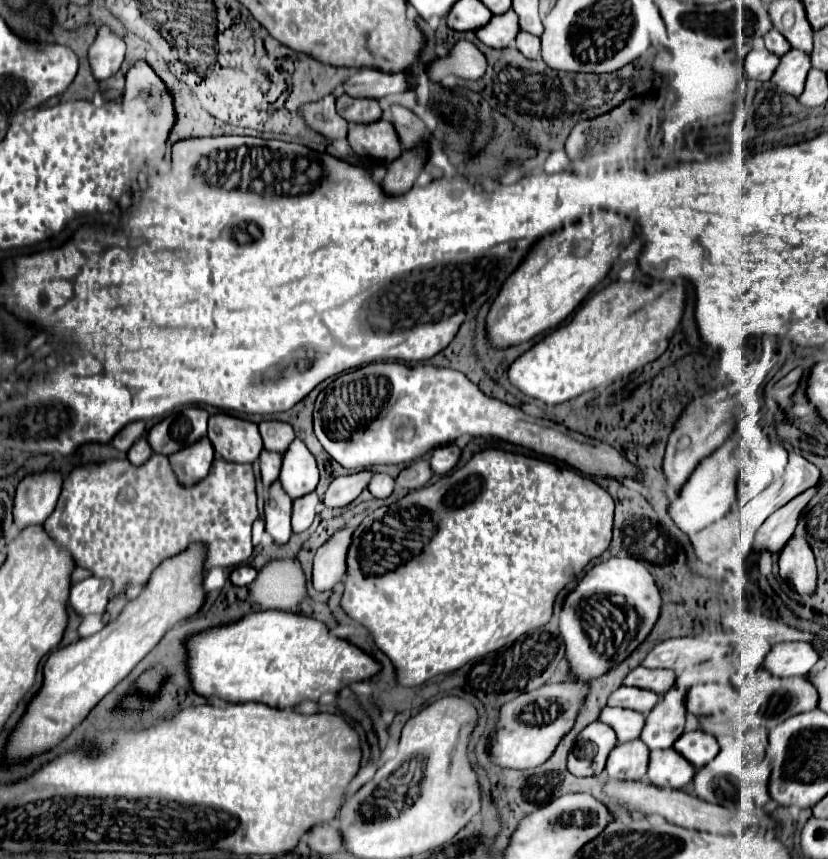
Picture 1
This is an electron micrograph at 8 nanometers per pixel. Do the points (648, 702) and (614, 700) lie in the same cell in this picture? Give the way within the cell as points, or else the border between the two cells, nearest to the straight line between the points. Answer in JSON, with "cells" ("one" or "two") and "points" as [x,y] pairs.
{"cells":"one","points":[[624,693]]}

